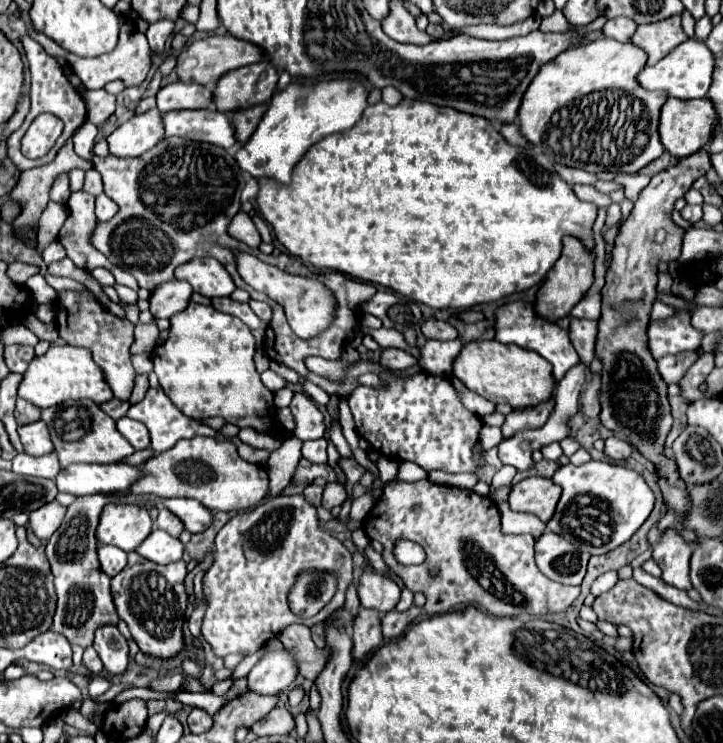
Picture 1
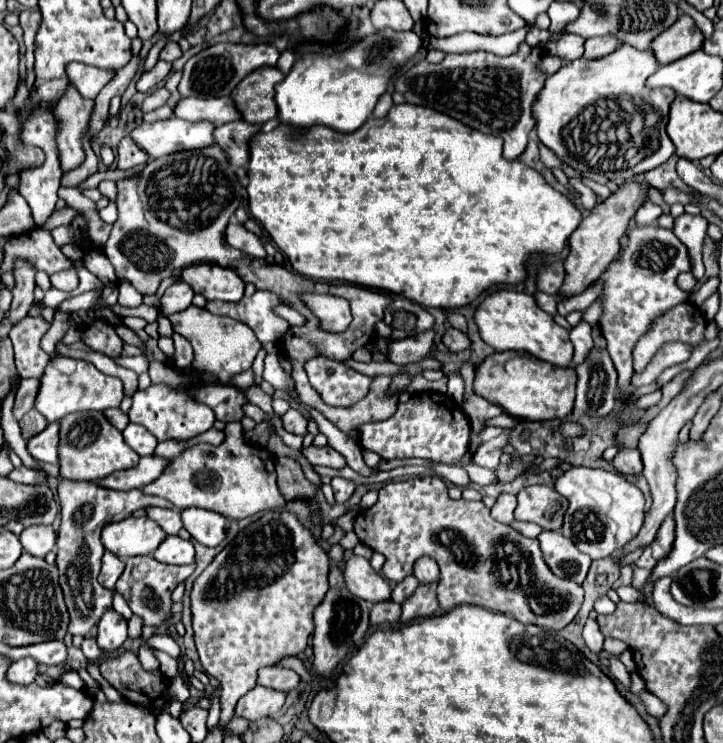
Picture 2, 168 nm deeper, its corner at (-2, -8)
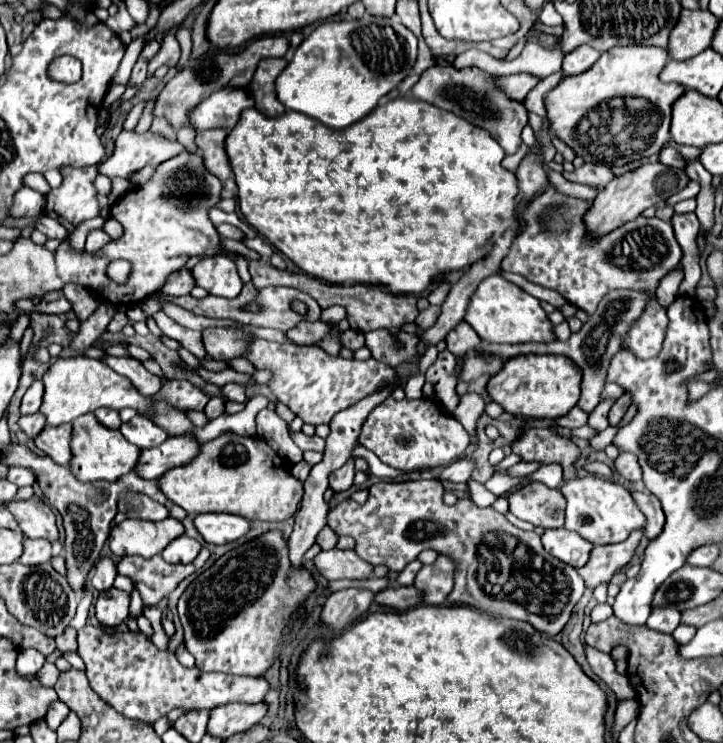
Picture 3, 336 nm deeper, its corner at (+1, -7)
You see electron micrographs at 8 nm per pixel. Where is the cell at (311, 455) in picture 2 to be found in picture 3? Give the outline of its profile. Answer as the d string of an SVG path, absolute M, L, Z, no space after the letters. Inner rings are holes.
M291 432L293 442L301 448L301 450L325 450L325 440L319 436L307 436L303 432Z

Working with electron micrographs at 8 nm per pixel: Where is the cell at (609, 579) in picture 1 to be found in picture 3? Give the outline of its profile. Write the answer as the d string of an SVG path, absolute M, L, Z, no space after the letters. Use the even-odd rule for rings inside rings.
M597 604L593 610L591 610L591 622L603 622L605 618L609 618L613 614L611 606L609 604Z

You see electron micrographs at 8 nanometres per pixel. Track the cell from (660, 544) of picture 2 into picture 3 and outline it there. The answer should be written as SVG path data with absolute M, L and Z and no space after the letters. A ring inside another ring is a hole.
M629 490L631 496L635 498L637 506L641 508L641 512L647 518L645 524L645 536L647 538L655 538L661 532L661 526L665 524L665 516L661 510L661 502L657 500L657 496L653 494L645 494L645 492L637 492L637 490Z

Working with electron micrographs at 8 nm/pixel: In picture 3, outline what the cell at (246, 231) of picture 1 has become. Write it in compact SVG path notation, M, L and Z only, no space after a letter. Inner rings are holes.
M219 224L217 226L217 232L219 232L221 238L233 238L233 240L241 240L245 236L239 228L235 228L231 224Z

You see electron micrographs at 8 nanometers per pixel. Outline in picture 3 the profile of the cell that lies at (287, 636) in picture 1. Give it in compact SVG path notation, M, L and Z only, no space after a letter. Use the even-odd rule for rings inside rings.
M83 626L77 636L79 656L85 662L91 688L117 712L131 720L155 724L173 708L213 710L229 702L257 704L269 692L269 684L259 678L241 678L229 674L205 674L197 668L185 668L169 650L159 650L143 632L117 632L101 626Z

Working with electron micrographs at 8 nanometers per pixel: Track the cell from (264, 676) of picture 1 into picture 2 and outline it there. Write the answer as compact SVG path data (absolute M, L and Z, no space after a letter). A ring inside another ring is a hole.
M258 685L250 689L244 697L240 697L236 705L236 715L248 721L258 721L262 717L274 717L282 709L284 699L286 699L286 691Z

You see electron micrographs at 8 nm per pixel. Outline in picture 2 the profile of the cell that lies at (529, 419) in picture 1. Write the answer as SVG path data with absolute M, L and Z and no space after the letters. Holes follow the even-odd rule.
M502 433L496 439L490 439L486 443L482 443L478 447L478 451L474 453L474 461L482 467L490 467L496 469L500 465L500 457L502 457L502 449L510 443L510 433Z

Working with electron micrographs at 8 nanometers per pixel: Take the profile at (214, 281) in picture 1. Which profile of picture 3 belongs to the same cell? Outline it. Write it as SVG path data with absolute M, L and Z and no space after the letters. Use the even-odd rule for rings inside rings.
M229 254L203 258L193 266L193 276L197 280L197 286L205 288L209 294L223 298L235 298L243 288L235 260Z

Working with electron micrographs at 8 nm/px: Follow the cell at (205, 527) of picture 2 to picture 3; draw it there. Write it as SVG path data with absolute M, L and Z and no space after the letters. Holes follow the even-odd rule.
M197 514L195 526L209 544L227 544L245 536L251 522L237 514Z

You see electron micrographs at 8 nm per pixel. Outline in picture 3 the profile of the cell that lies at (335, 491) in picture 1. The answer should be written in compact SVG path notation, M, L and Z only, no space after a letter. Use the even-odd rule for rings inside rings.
M349 458L341 468L333 470L329 474L329 486L335 490L335 492L343 492L343 490L349 490L353 486L353 476L355 476L355 468L353 468L353 458Z

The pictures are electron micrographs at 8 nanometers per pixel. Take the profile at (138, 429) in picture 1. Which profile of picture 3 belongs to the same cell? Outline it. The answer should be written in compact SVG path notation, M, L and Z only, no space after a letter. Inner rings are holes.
M135 416L129 422L125 422L121 428L121 434L135 446L139 448L151 448L151 446L159 446L161 442L167 440L167 432L157 426L153 420L145 418L145 416Z

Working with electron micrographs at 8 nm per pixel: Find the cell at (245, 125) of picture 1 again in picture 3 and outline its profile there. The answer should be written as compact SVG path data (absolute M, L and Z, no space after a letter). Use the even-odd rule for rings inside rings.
M201 130L197 132L195 144L203 156L205 168L217 176L221 182L225 182L231 176L229 160L225 154L225 130Z

